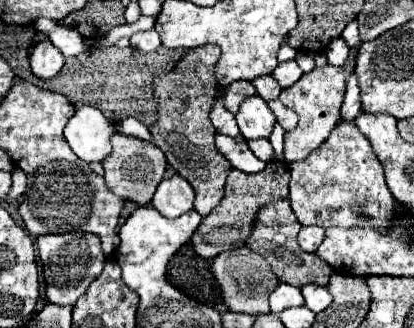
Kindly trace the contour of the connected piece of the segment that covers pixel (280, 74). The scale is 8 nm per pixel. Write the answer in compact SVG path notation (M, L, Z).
M287 61L287 63L279 63L277 69L275 69L271 75L273 75L273 79L279 83L281 89L287 89L287 87L295 85L295 83L301 79L303 71L299 69L299 65L297 65L295 61Z

